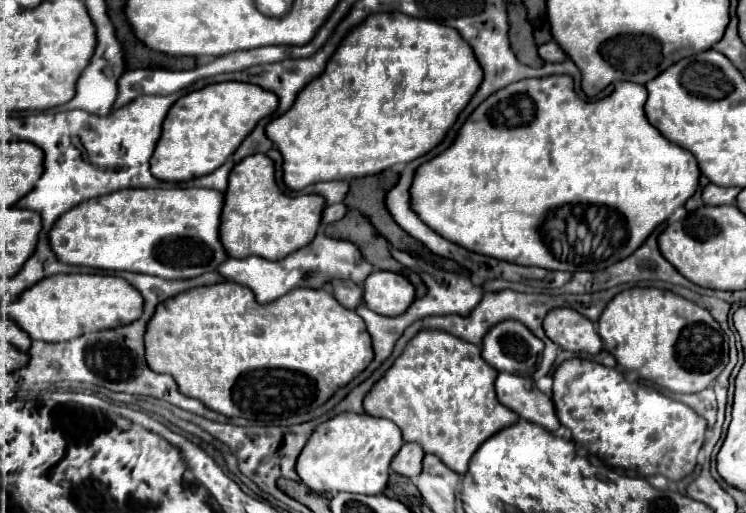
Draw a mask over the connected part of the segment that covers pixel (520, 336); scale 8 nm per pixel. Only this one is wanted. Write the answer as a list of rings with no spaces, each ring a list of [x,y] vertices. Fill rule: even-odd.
[[[503,320],[487,330],[483,358],[495,370],[531,374],[537,368],[543,342],[519,320]]]

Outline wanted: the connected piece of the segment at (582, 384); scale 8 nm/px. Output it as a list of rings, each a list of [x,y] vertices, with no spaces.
[[[571,358],[553,374],[553,404],[557,418],[605,464],[629,468],[641,476],[663,474],[669,480],[689,476],[703,446],[707,422],[689,406],[671,400],[651,386],[629,382],[623,372],[587,358]]]

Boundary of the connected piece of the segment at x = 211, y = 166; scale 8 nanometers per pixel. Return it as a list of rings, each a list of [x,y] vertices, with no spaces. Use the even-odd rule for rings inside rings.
[[[219,82],[219,84],[209,84],[201,90],[195,90],[187,96],[181,96],[167,112],[165,120],[163,120],[163,130],[161,136],[157,140],[155,152],[149,160],[151,164],[151,174],[159,180],[173,180],[173,182],[181,182],[181,180],[191,180],[195,176],[205,176],[211,174],[213,170],[217,170],[243,142],[243,138],[255,128],[255,124],[273,114],[277,110],[277,96],[273,96],[273,92],[267,92],[263,88],[257,88],[255,84],[247,84],[247,82]]]

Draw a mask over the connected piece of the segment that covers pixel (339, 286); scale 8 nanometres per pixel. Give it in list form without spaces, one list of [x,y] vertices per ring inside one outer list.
[[[333,280],[331,282],[333,296],[339,304],[343,304],[349,310],[355,310],[357,304],[361,304],[361,288],[349,280]]]

